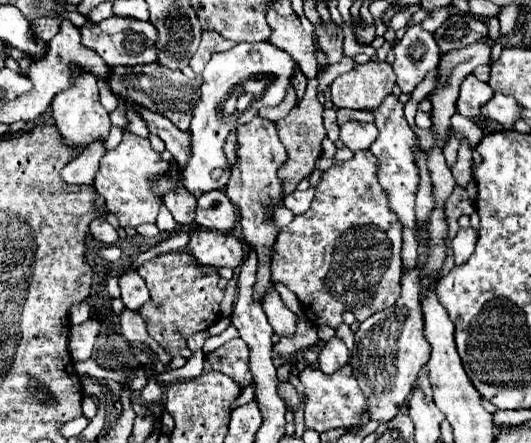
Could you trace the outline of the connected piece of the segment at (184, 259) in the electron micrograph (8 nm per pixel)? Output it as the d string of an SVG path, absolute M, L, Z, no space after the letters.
M187 251L157 255L151 261L145 261L137 273L145 279L151 293L151 299L139 309L149 335L171 355L191 357L191 349L181 337L205 331L219 319L219 303L223 299L223 291L217 287L219 273L215 269L207 273L201 271L197 259Z

